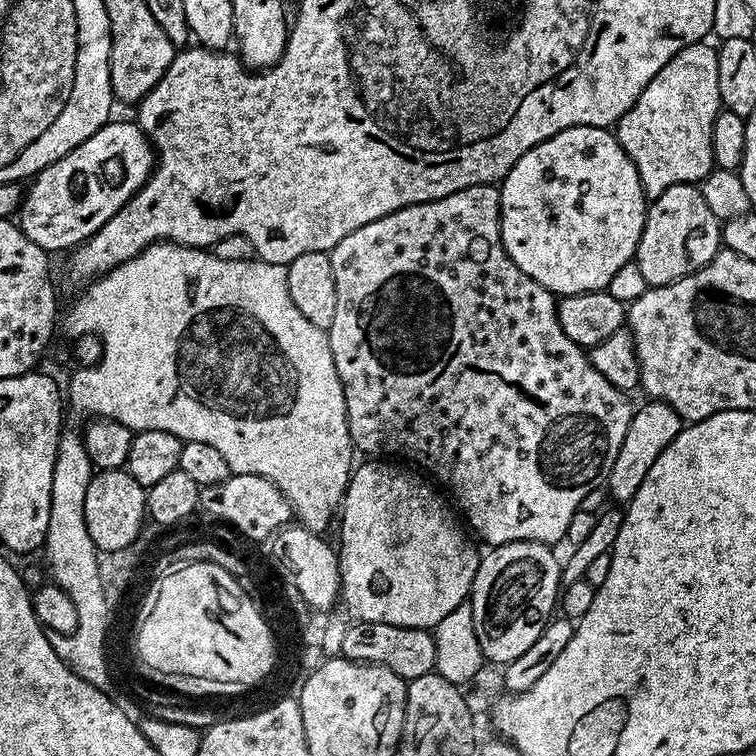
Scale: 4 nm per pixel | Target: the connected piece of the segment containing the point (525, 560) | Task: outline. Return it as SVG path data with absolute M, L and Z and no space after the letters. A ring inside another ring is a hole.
M510 542L498 544L487 549L480 558L477 573L474 574L470 603L474 614L474 634L478 634L478 646L482 646L482 654L489 665L503 666L514 662L514 658L526 654L534 642L538 642L538 634L553 619L558 608L558 597L562 592L562 564L551 547L538 542Z

